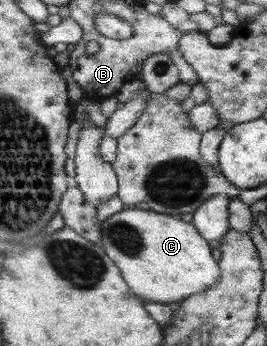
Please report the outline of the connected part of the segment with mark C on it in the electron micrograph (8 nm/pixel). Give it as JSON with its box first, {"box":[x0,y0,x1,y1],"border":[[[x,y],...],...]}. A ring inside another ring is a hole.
{"box":[103,209,222,304],"border":[[[127,209],[112,216],[103,224],[103,247],[108,254],[118,262],[122,268],[128,284],[134,292],[148,302],[158,304],[172,304],[183,302],[186,298],[206,292],[222,280],[222,267],[220,261],[214,256],[214,248],[210,241],[202,235],[202,231],[193,222],[186,222],[178,217],[162,214],[149,209]]]}

